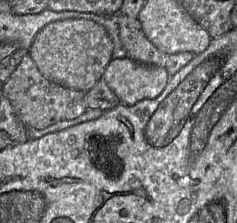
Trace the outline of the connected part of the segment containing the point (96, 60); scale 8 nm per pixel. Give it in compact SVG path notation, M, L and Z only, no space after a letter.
M88 19L51 22L35 36L28 54L49 81L68 89L88 92L102 78L112 60L113 42L107 30Z

